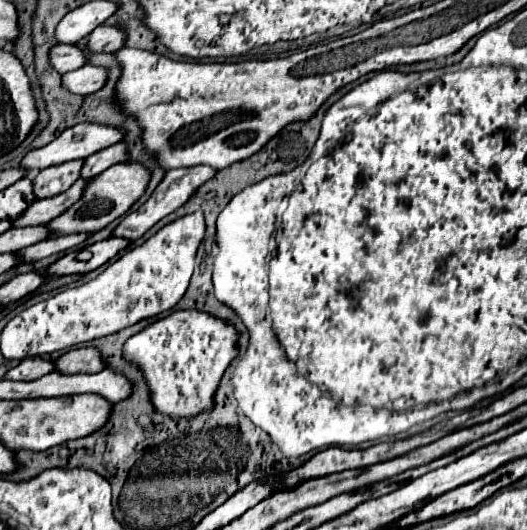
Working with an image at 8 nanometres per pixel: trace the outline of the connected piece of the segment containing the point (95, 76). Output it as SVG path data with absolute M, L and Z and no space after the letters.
M90 64L62 76L64 86L70 92L76 92L82 96L98 92L106 84L106 80L108 80L108 70L104 66L90 66Z

